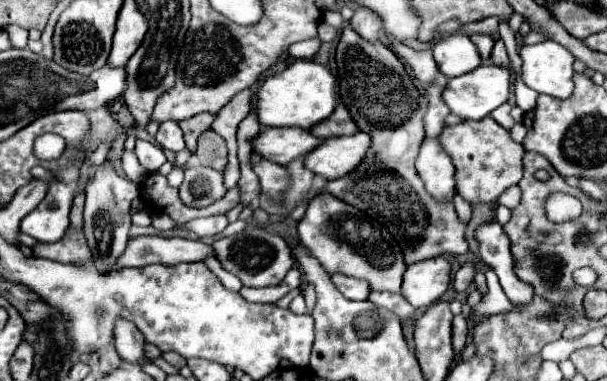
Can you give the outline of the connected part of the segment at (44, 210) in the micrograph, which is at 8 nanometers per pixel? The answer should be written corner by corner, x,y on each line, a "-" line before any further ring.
42,166
34,167
31,174
34,178
48,181
50,191
44,197
44,201
22,219
20,231
36,237
36,241
42,241
42,243
60,241
64,231
70,225
68,213
76,193
70,185
53,179
51,172

